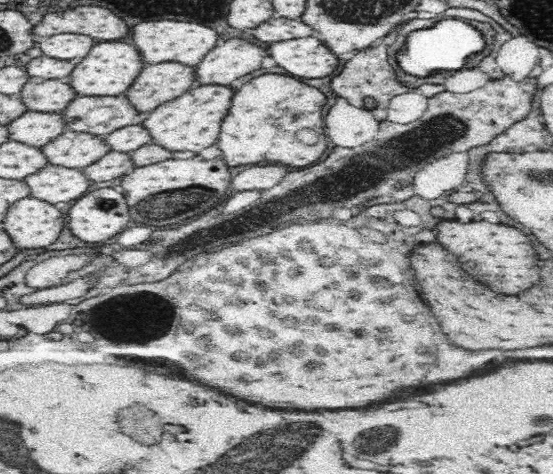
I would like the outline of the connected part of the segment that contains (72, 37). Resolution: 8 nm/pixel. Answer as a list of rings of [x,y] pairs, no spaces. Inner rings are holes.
[[[56,34],[44,37],[38,45],[46,56],[60,60],[83,59],[98,40],[82,34]]]

